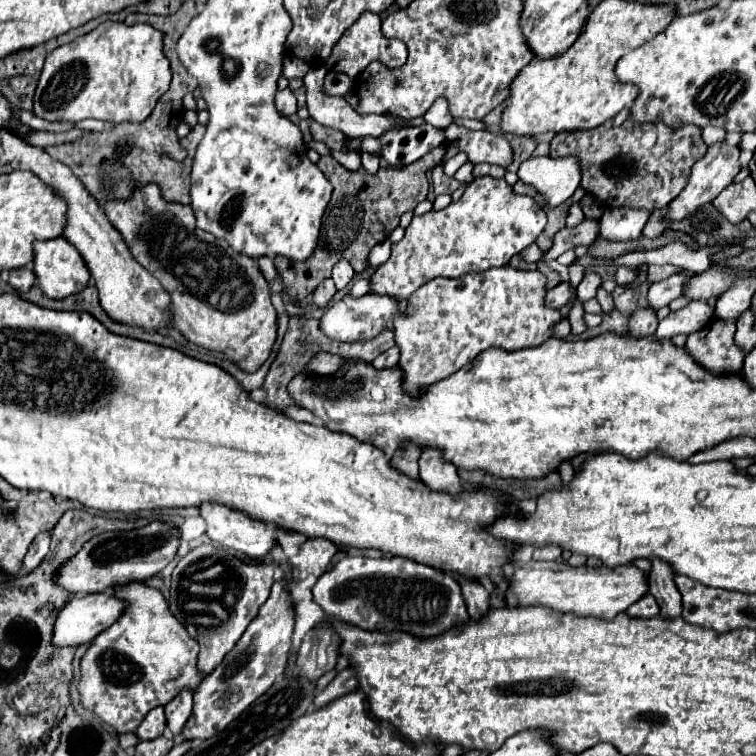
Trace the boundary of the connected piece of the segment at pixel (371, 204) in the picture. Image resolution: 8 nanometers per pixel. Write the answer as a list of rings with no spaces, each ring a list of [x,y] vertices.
[[[441,145],[411,165],[379,169],[379,173],[375,175],[367,175],[365,169],[349,171],[341,163],[337,163],[331,155],[321,157],[317,167],[333,183],[335,187],[333,197],[323,219],[321,241],[317,245],[317,253],[305,263],[293,263],[283,255],[275,255],[275,267],[277,267],[279,277],[283,279],[285,293],[293,301],[305,299],[315,289],[315,285],[331,277],[333,265],[341,261],[343,257],[353,265],[357,273],[365,271],[367,269],[365,259],[371,247],[385,241],[391,235],[391,231],[399,227],[399,217],[405,211],[413,211],[427,197],[427,191],[429,191],[427,169],[439,165],[443,155],[445,155],[445,147]]]

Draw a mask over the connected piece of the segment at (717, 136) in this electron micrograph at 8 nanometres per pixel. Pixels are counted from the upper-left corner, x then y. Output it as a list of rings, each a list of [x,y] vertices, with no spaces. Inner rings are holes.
[[[705,127],[703,129],[703,141],[707,143],[707,145],[713,145],[713,143],[719,143],[721,139],[725,139],[725,131],[721,131],[721,129],[717,129],[717,127]]]

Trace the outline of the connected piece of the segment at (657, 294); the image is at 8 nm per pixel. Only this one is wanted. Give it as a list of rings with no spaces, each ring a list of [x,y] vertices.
[[[685,271],[685,273],[679,273],[679,275],[673,275],[661,283],[655,283],[649,287],[649,293],[647,293],[647,303],[649,303],[649,309],[653,311],[659,311],[661,307],[667,307],[673,299],[677,299],[683,291],[683,283],[693,275],[693,271]]]

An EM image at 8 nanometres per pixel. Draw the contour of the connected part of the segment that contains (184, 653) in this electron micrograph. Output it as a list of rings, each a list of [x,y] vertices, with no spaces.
[[[129,581],[125,585],[107,589],[105,593],[119,597],[127,605],[121,617],[109,629],[97,635],[95,641],[85,651],[79,671],[79,695],[81,695],[81,705],[85,709],[93,711],[117,733],[129,733],[139,727],[139,723],[153,707],[167,705],[173,699],[173,695],[177,695],[183,687],[195,689],[201,683],[203,677],[201,673],[197,673],[199,645],[189,637],[185,627],[173,617],[165,597],[155,587],[149,587],[141,581]]]

